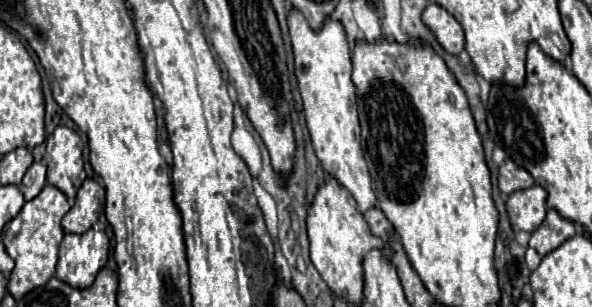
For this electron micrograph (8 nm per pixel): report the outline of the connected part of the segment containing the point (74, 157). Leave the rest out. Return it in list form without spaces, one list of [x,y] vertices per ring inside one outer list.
[[[64,125],[56,127],[54,133],[46,139],[46,155],[42,162],[47,167],[47,183],[58,187],[72,205],[80,187],[78,175],[84,167],[78,133]]]

